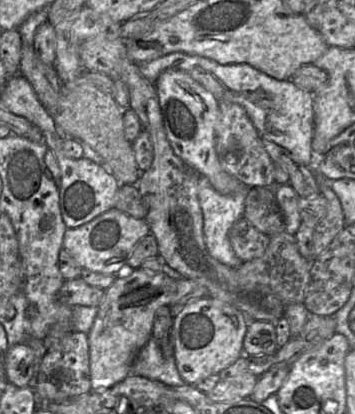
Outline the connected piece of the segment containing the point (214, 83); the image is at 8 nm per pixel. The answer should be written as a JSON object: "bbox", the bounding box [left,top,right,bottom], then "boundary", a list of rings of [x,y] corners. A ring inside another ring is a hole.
{"bbox":[139,52,314,163],"boundary":[[[173,52],[139,66],[141,73],[153,84],[168,69],[188,73],[212,93],[218,102],[227,101],[241,105],[263,139],[286,148],[301,163],[311,163],[314,94],[299,88],[292,80],[278,80],[248,63],[221,64],[204,56],[185,52]]]}

